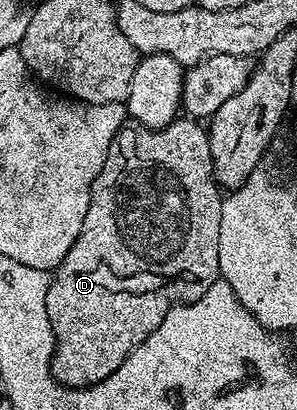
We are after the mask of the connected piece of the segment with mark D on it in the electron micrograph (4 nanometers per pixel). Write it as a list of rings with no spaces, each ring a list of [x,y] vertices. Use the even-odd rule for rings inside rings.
[[[187,115],[177,116],[176,120],[171,121],[166,127],[161,129],[145,129],[137,127],[135,124],[128,123],[116,132],[114,139],[108,148],[108,154],[104,160],[102,171],[98,171],[98,175],[92,184],[90,191],[90,207],[86,211],[86,219],[82,223],[82,231],[64,256],[64,261],[51,274],[48,282],[48,290],[46,291],[46,315],[52,324],[52,334],[56,340],[56,350],[52,352],[52,373],[56,376],[57,381],[62,385],[68,386],[69,389],[87,389],[90,385],[97,385],[102,379],[106,379],[106,375],[110,375],[122,364],[126,359],[126,355],[130,355],[130,351],[134,347],[138,347],[150,335],[150,331],[154,331],[154,327],[158,327],[158,323],[162,323],[162,319],[172,309],[173,305],[178,305],[186,301],[196,301],[206,292],[210,286],[218,280],[221,280],[220,268],[218,267],[218,223],[220,222],[220,212],[222,211],[222,190],[216,183],[216,176],[212,173],[212,156],[210,155],[210,139],[208,138],[208,130],[199,120],[193,119]]]

